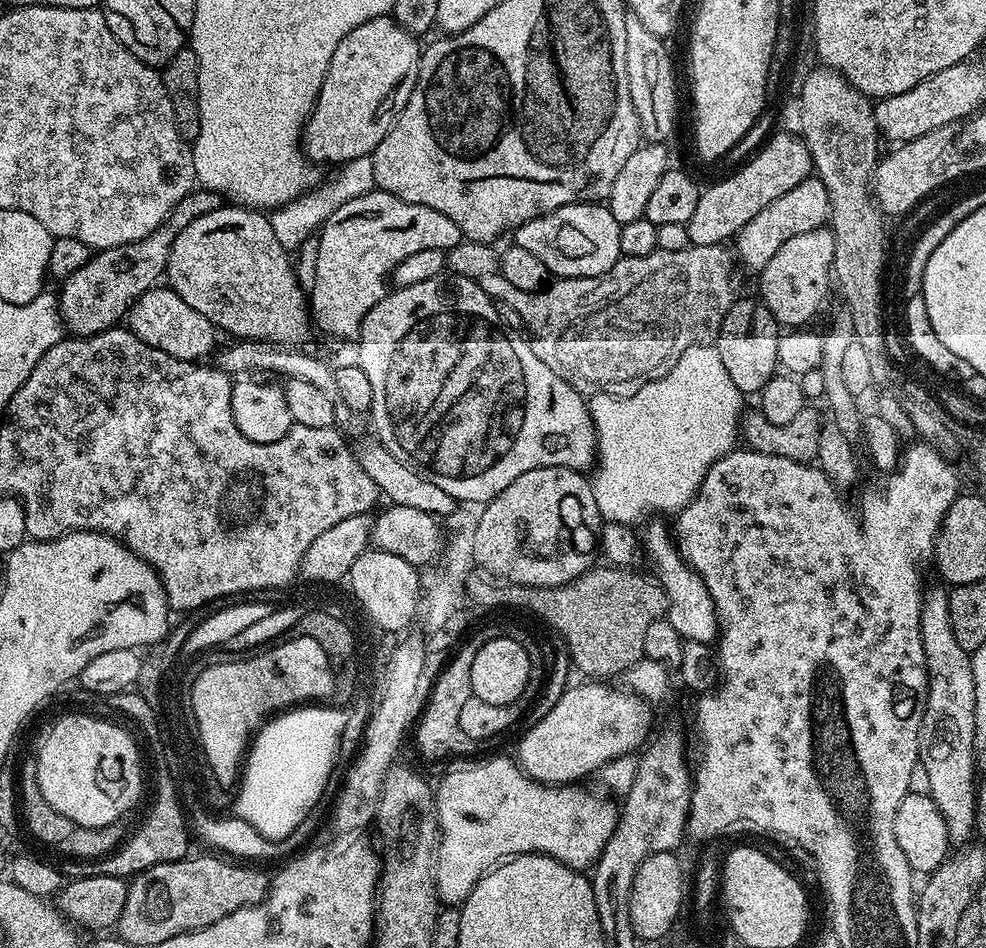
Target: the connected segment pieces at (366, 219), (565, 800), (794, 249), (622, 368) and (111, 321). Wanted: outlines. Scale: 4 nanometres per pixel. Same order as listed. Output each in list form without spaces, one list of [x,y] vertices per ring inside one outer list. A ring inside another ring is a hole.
[[[373,190],[361,197],[352,198],[345,205],[339,206],[319,229],[320,241],[316,244],[316,281],[310,288],[310,318],[317,329],[320,328],[328,336],[337,336],[340,340],[355,341],[360,335],[360,324],[382,302],[382,298],[390,291],[392,271],[410,254],[418,254],[418,250],[447,250],[459,244],[462,237],[458,226],[446,218],[446,214],[438,214],[438,210],[430,210],[430,206],[418,206],[414,202],[402,202],[389,192]]]
[[[488,756],[485,760],[478,760],[479,758],[464,758],[459,762],[453,763],[456,764],[452,769],[449,770],[448,773],[445,774],[444,777],[440,780],[440,785],[437,783],[434,788],[434,795],[436,798],[436,814],[440,818],[440,843],[438,845],[438,863],[435,865],[434,871],[436,873],[436,891],[438,893],[439,899],[443,901],[445,905],[448,906],[459,906],[464,903],[464,900],[470,894],[470,890],[474,890],[474,886],[479,882],[480,879],[485,876],[488,872],[492,871],[493,868],[496,867],[497,864],[513,857],[513,856],[526,856],[529,854],[543,854],[549,856],[550,858],[554,858],[558,862],[562,862],[566,866],[570,866],[571,868],[575,868],[577,870],[588,870],[595,865],[596,859],[600,857],[602,854],[602,850],[606,846],[606,842],[610,842],[610,838],[614,834],[614,830],[616,829],[616,821],[618,819],[618,804],[616,804],[612,800],[607,800],[604,796],[595,796],[592,792],[587,792],[586,789],[580,788],[584,786],[577,786],[576,784],[561,784],[559,786],[553,786],[550,784],[539,784],[538,781],[535,780],[532,776],[528,776],[524,773],[524,769],[520,767],[519,763],[515,759],[512,760],[508,756]]]
[[[831,227],[815,228],[806,234],[794,234],[794,238],[782,242],[778,254],[774,254],[774,258],[770,258],[770,262],[766,262],[764,269],[758,273],[758,280],[760,280],[759,299],[768,308],[778,325],[807,325],[804,323],[823,306],[824,299],[828,296],[828,280],[830,284],[830,277],[833,275],[833,262],[834,238],[832,237]]]
[[[694,244],[682,250],[657,248],[642,258],[621,256],[611,270],[600,276],[556,278],[536,292],[510,286],[499,272],[478,282],[493,301],[504,303],[520,315],[521,322],[528,327],[534,354],[538,354],[558,378],[577,388],[585,397],[610,394],[623,398],[633,396],[651,380],[665,376],[688,348],[712,344],[720,335],[723,316],[738,299],[736,284],[732,281],[734,256],[726,249],[724,244]]]
[[[197,187],[188,193],[157,228],[150,230],[146,238],[138,238],[134,242],[126,242],[122,246],[99,249],[82,266],[82,270],[74,270],[58,288],[58,305],[60,318],[65,329],[73,337],[93,336],[108,328],[117,327],[127,317],[129,309],[144,292],[157,287],[168,271],[170,246],[174,246],[174,238],[194,222],[194,218],[202,218],[202,214],[210,214],[210,210],[222,207],[222,197],[208,188]]]

